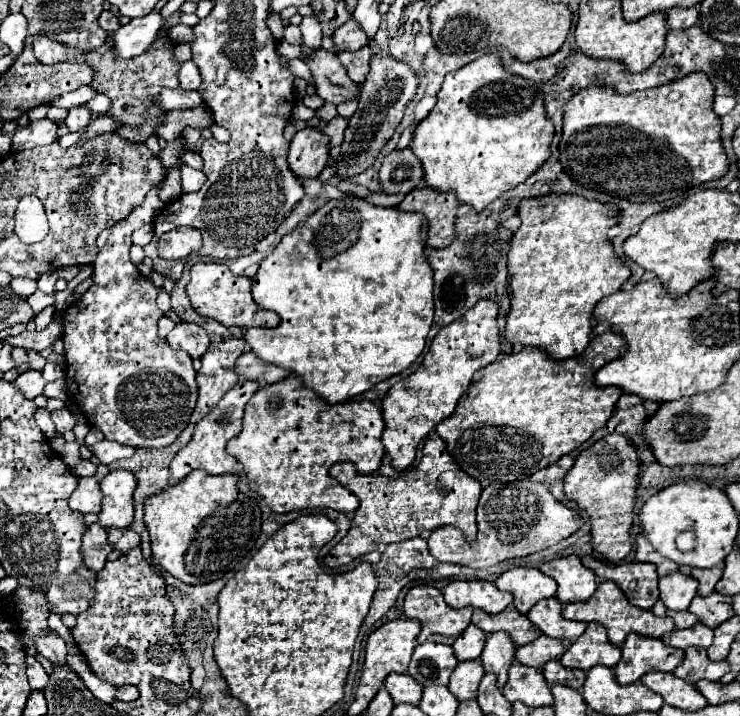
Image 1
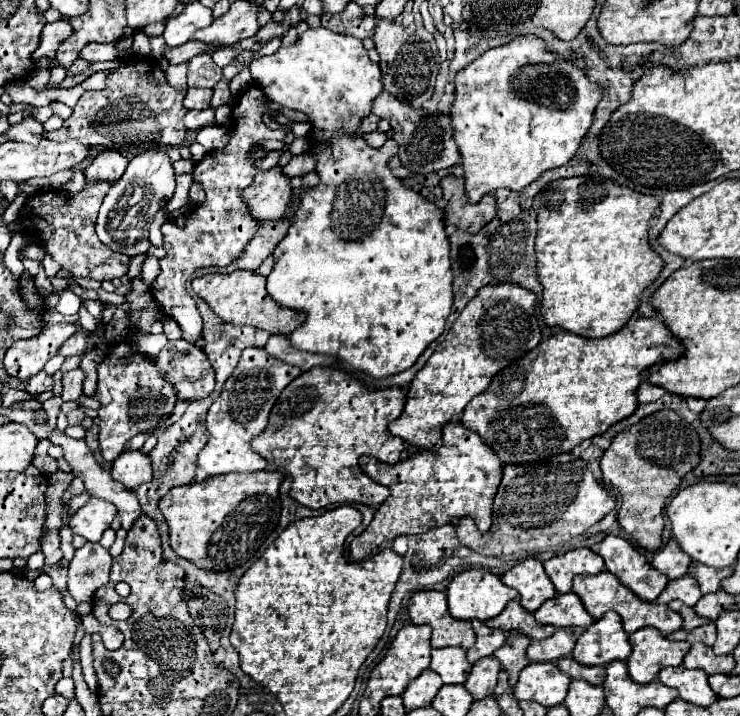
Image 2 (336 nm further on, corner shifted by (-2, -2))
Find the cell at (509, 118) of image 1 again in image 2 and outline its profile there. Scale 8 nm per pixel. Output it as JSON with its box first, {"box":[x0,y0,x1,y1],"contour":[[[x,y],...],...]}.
{"box":[450,34,602,204],"contour":[[[534,34],[516,36],[508,44],[484,52],[456,74],[454,84],[456,100],[450,110],[450,124],[462,158],[466,196],[472,204],[498,188],[522,190],[546,170],[566,164],[588,132],[594,108],[602,96],[598,84],[590,82],[580,68],[548,52],[544,40]]]}

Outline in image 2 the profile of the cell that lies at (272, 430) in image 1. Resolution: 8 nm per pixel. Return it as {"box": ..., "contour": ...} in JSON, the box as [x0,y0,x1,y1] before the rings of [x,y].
{"box":[252,368,406,510],"contour":[[[312,368],[308,372],[302,372],[294,382],[290,382],[282,390],[282,396],[278,396],[278,404],[274,404],[270,412],[268,426],[260,436],[252,440],[252,450],[256,454],[262,454],[266,462],[274,464],[276,468],[292,476],[290,498],[306,508],[318,510],[334,504],[380,506],[390,492],[384,486],[370,480],[360,470],[358,458],[366,454],[388,464],[396,464],[400,460],[400,454],[404,450],[404,440],[392,436],[388,432],[388,424],[402,414],[404,402],[406,402],[404,388],[394,386],[386,390],[374,390],[362,386],[354,376],[342,372],[340,368]]]}

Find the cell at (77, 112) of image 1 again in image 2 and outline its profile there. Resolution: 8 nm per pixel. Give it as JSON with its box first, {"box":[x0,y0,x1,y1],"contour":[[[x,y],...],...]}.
{"box":[84,150,128,180],"contour":[[[116,150],[98,152],[84,168],[86,180],[118,180],[126,170],[128,158]]]}

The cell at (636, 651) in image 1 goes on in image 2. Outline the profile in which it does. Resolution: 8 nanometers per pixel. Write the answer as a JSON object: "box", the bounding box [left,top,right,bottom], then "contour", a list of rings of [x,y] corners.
{"box":[626,628,688,684],"contour":[[[640,628],[630,636],[632,654],[626,660],[628,674],[638,684],[648,684],[656,680],[658,672],[666,666],[678,666],[686,652],[688,642],[670,642],[656,628]]]}

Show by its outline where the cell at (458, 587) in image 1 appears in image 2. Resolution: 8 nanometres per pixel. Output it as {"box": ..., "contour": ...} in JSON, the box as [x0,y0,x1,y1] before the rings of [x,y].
{"box":[446,568,518,620],"contour":[[[474,568],[474,570],[464,570],[464,572],[456,574],[446,590],[446,596],[448,596],[448,610],[454,618],[488,620],[488,618],[498,616],[506,608],[506,604],[518,596],[518,592],[514,588],[502,584],[500,576],[496,576],[484,568]]]}

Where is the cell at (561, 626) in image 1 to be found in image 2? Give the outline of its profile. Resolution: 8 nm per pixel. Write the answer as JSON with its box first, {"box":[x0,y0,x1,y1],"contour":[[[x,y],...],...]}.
{"box":[534,592,594,628],"contour":[[[574,592],[558,594],[554,600],[546,600],[536,612],[534,618],[538,624],[550,624],[556,628],[590,628],[594,618],[586,612],[580,598]]]}

